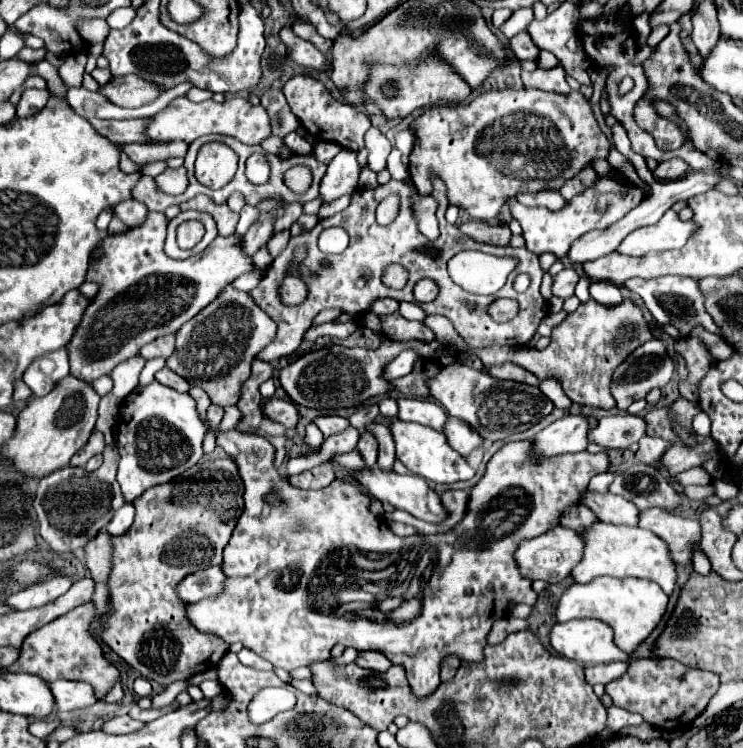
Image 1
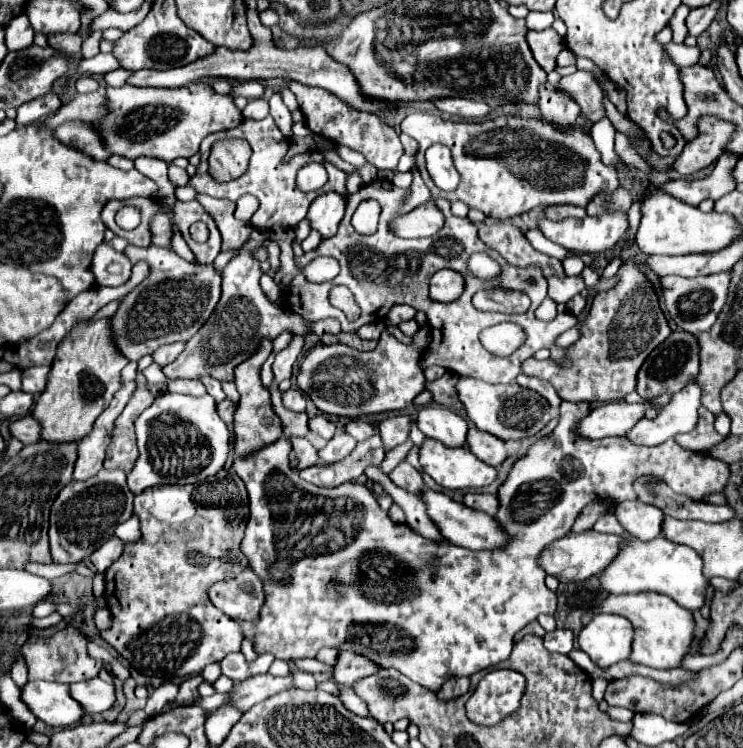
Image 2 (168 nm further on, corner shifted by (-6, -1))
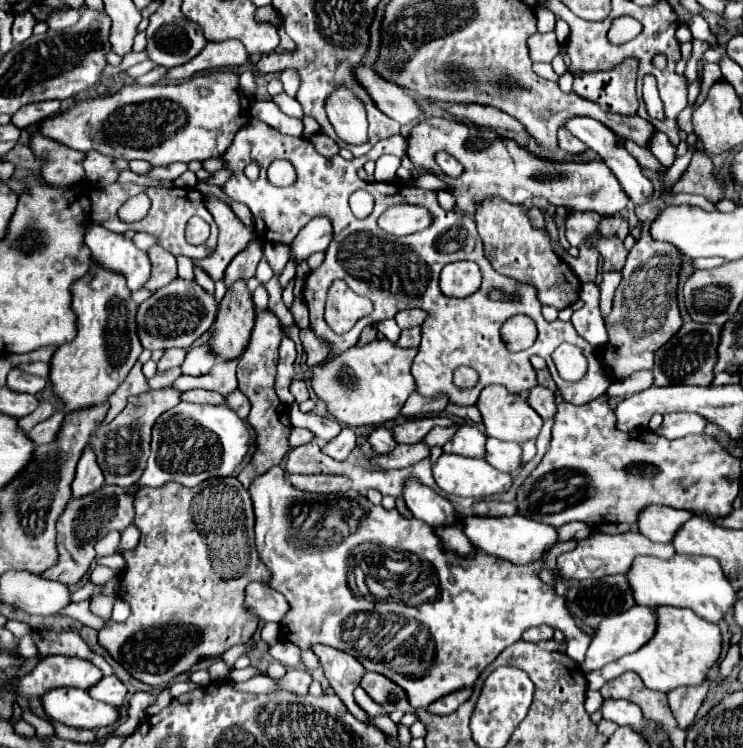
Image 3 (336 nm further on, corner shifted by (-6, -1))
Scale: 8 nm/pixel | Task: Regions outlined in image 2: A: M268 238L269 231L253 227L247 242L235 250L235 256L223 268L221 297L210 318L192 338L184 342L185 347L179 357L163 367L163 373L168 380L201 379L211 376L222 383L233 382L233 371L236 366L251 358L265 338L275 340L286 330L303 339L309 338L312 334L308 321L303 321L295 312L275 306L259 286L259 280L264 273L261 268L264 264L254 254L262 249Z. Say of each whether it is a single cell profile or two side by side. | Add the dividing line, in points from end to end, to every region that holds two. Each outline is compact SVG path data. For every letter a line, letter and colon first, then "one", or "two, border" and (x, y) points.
A: one

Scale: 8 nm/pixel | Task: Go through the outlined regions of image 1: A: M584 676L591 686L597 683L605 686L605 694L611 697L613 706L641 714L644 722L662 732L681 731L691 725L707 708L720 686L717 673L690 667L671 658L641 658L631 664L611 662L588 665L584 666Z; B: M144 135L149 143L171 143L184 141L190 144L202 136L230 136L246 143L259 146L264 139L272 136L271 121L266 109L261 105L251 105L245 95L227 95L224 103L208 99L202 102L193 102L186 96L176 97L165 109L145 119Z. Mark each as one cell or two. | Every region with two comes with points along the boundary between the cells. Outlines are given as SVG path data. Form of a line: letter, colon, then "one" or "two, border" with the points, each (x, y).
A: two, border (630, 664), (620, 677), (604, 685)
B: one

